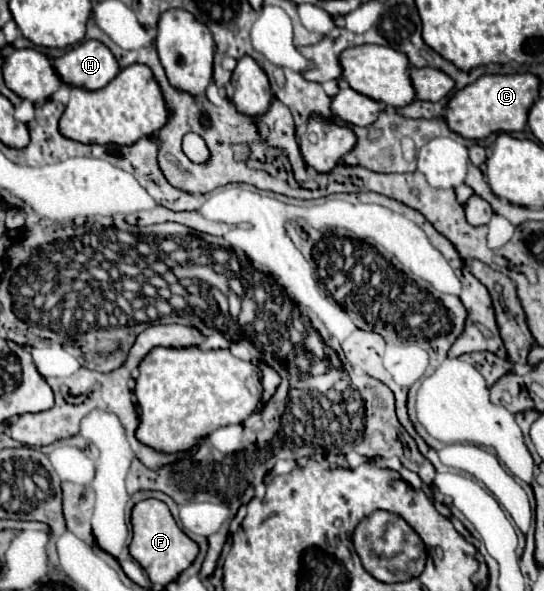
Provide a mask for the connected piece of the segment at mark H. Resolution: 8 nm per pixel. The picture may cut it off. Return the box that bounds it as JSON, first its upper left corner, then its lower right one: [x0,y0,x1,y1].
[53,40,119,90]

